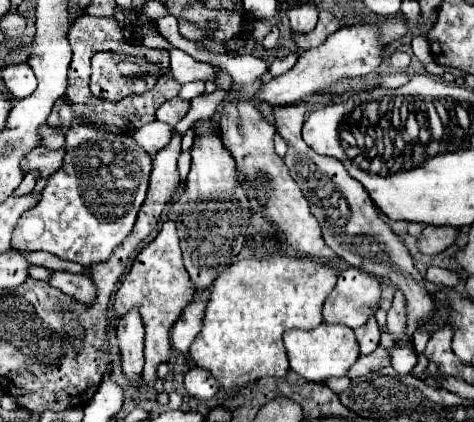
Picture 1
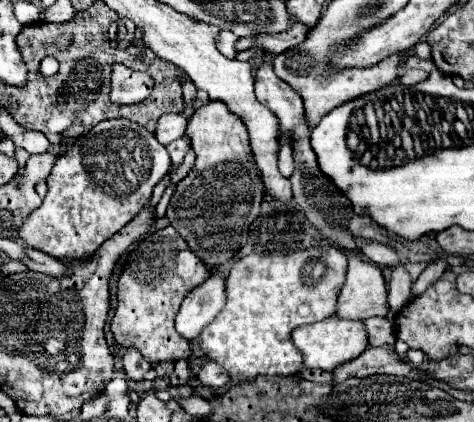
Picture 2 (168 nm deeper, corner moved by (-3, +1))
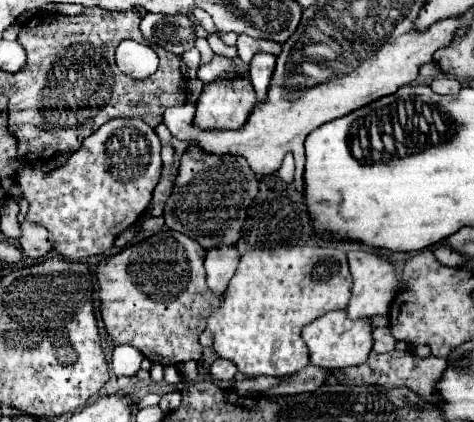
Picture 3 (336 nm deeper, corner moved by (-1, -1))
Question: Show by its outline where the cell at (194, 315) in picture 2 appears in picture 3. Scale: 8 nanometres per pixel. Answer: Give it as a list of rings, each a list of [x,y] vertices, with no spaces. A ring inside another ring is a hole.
[[[220,246],[218,250],[210,250],[206,254],[206,260],[204,260],[206,282],[208,282],[208,290],[214,296],[222,296],[226,292],[226,286],[236,272],[238,260],[240,260],[238,250],[226,248],[226,246]]]

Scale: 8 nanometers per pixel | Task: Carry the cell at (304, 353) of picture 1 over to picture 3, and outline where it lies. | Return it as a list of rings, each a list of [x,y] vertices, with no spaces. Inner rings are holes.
[[[344,310],[328,312],[328,314],[316,318],[302,330],[302,338],[310,350],[310,362],[314,366],[328,368],[328,370],[362,364],[368,358],[368,354],[372,350],[372,342],[374,342],[372,340],[372,322],[368,318],[350,320]]]

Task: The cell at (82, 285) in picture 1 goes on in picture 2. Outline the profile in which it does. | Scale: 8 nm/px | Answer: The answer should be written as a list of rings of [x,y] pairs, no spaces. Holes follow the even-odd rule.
[[[26,248],[26,258],[22,260],[22,264],[28,266],[28,270],[36,270],[48,276],[64,276],[66,274],[66,264],[62,260],[56,260],[36,248]]]

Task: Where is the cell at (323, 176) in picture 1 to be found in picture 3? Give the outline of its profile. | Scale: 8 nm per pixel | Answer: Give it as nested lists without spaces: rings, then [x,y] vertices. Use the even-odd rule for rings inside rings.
[[[258,52],[250,62],[250,82],[254,86],[258,102],[266,100],[268,84],[274,74],[274,64],[276,64],[276,56],[270,56],[266,52]]]

